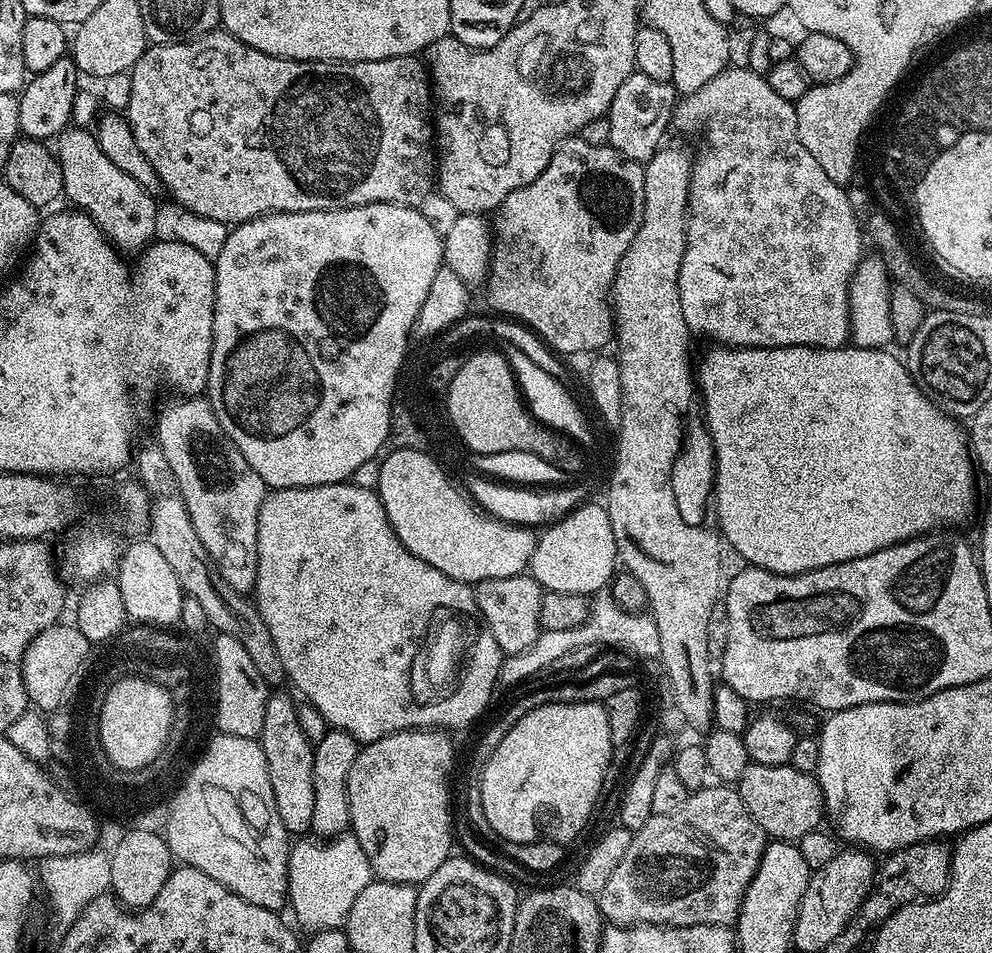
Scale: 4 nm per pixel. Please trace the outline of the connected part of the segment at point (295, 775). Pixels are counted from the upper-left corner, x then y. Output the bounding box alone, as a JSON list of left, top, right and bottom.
[258,690,314,834]

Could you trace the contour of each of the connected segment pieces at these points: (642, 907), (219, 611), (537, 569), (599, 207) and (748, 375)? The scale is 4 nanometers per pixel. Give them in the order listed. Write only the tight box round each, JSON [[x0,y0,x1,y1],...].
[[598,786,766,928],[134,442,286,685],[530,502,617,598],[486,134,644,356],[698,346,974,576]]

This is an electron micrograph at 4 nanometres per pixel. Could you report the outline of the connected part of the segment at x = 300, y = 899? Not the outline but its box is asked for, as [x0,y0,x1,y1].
[288,834,374,932]

